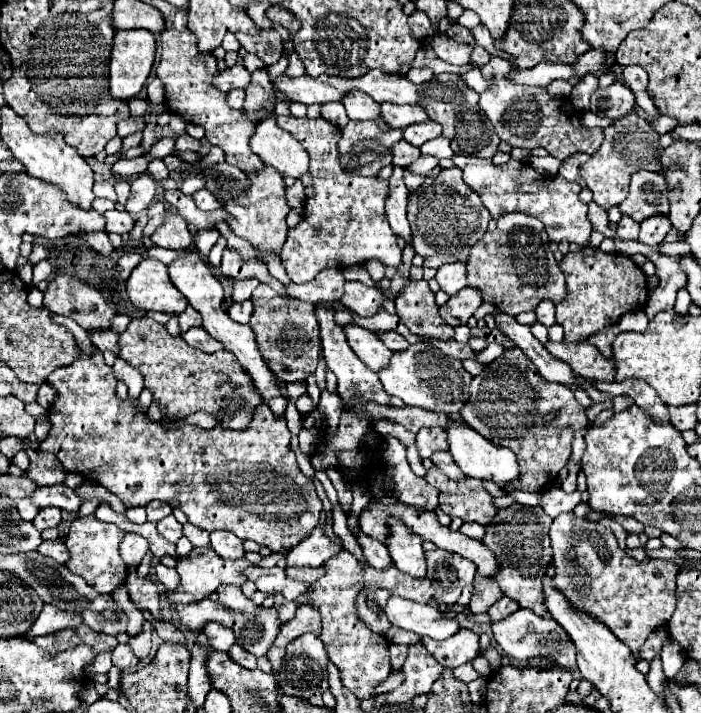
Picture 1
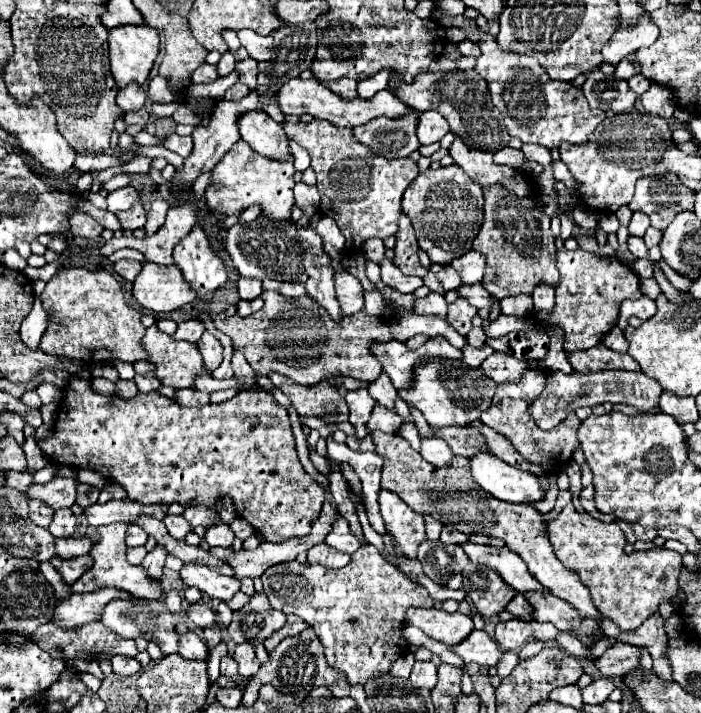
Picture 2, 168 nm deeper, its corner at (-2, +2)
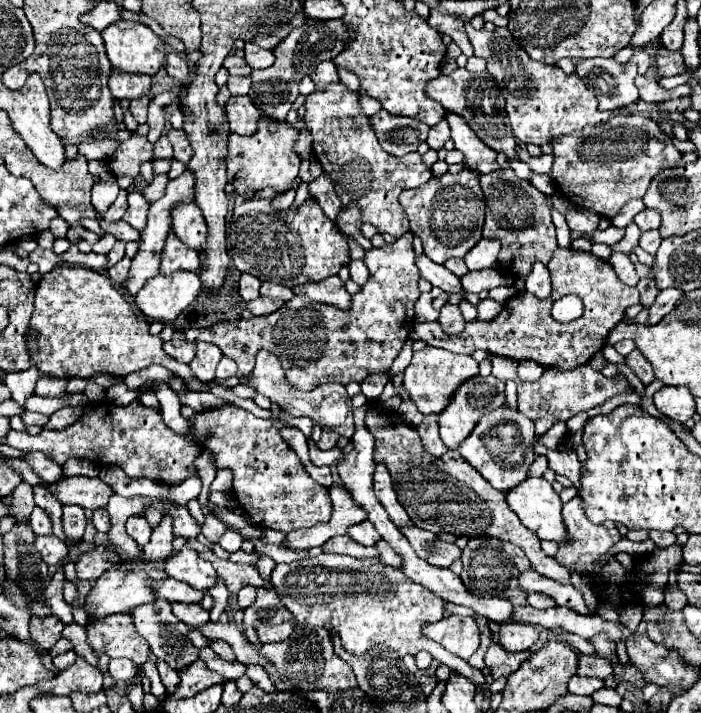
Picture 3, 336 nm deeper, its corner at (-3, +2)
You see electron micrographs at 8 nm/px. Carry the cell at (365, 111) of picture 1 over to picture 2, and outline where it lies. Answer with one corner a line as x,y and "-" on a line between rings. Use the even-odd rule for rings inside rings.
337,79
337,81
329,81
329,83
325,83
335,95
339,95
341,99
347,99
347,101
351,101
351,99
355,99
357,97
357,81
353,81
353,79

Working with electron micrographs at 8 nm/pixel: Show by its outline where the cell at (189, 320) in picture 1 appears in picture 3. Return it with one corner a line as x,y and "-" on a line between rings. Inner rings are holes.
176,331
174,337
172,337
168,343
164,343
164,351
166,351
170,357
176,357
176,361
186,361
186,363
190,363
192,357
194,357
194,353
196,353
196,345
184,341
182,331

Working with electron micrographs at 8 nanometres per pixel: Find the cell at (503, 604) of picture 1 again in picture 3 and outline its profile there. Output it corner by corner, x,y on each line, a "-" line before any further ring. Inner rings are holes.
532,593
532,595
528,595
528,603
530,603
532,607
538,607
538,609
556,607
556,601
552,601
548,595
542,595
542,593

